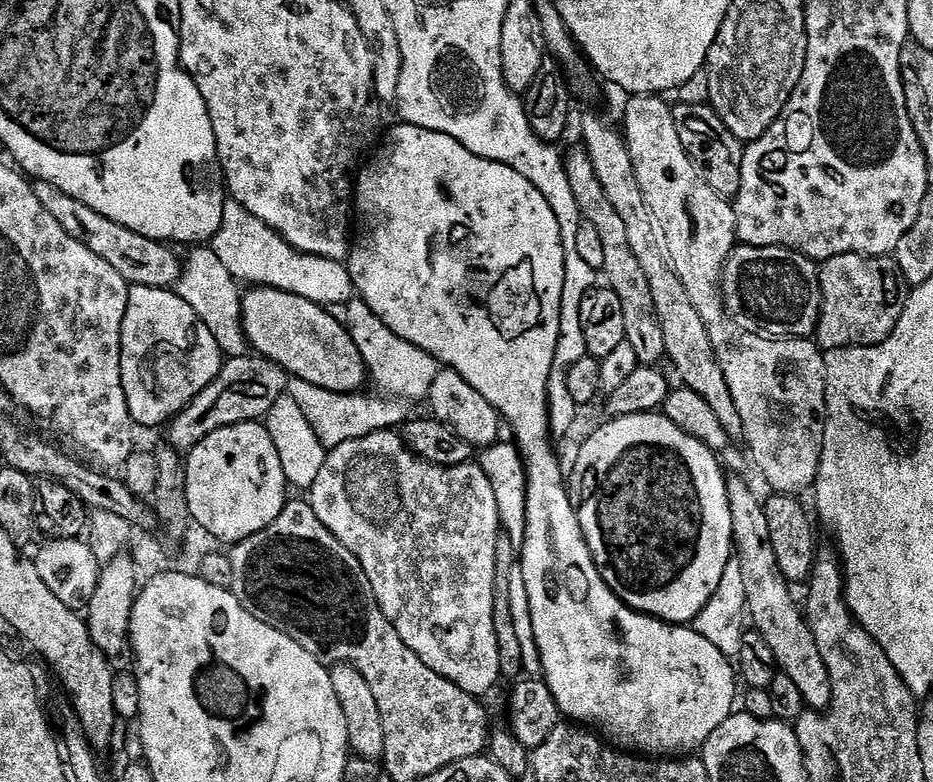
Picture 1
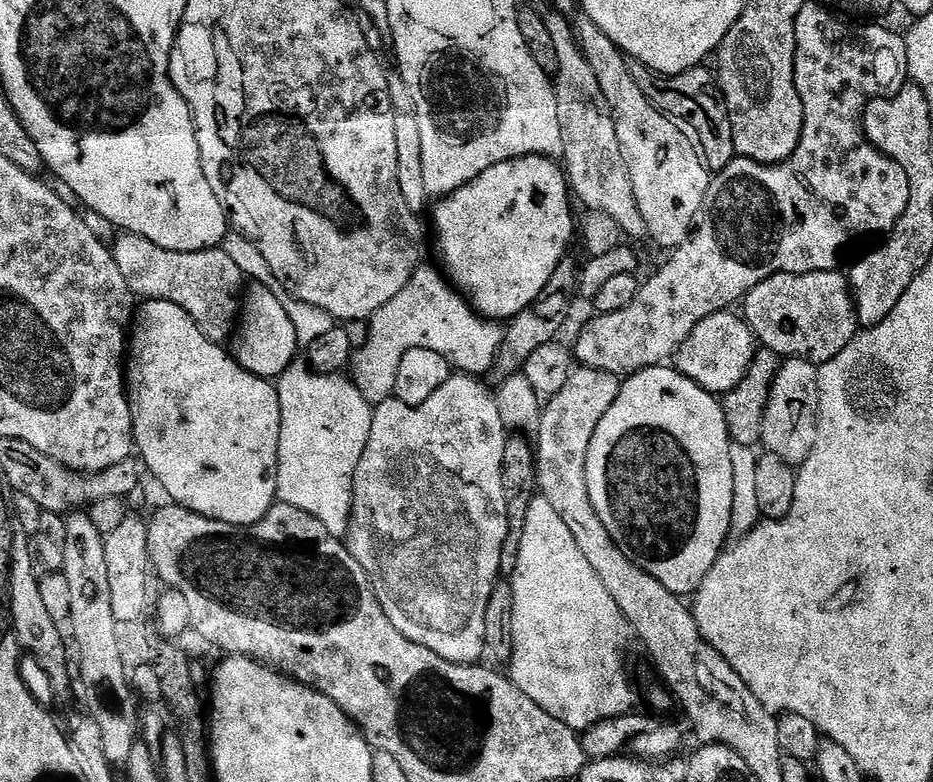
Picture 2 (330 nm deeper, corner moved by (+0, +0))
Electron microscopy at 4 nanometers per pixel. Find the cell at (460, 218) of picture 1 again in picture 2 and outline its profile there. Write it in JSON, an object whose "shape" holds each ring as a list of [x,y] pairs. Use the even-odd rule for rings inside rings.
{"shape":[[[523,156],[498,162],[437,203],[439,263],[481,316],[507,322],[542,294],[558,262],[569,255],[572,234],[574,238],[571,203],[568,177],[553,157]]]}

